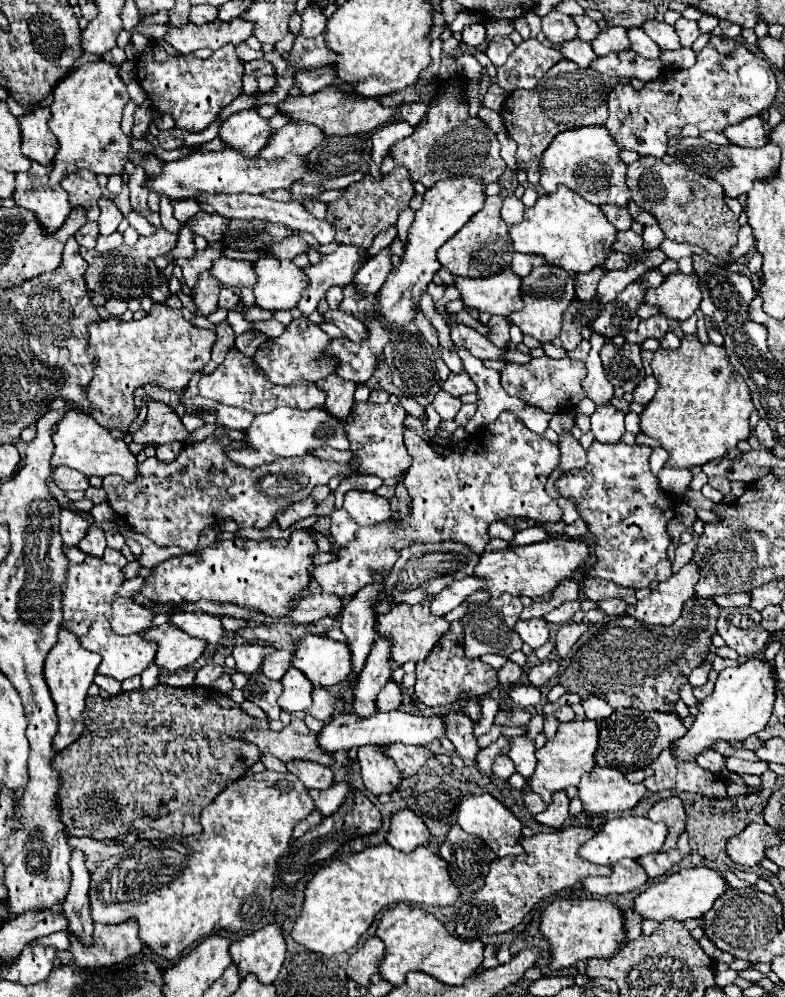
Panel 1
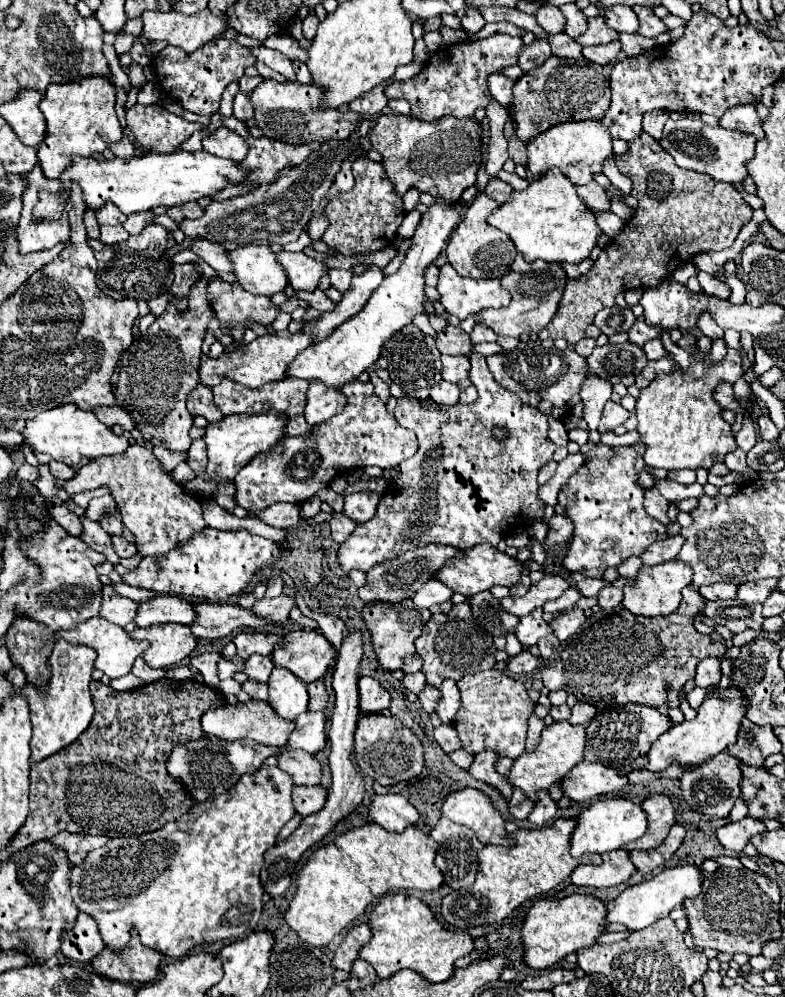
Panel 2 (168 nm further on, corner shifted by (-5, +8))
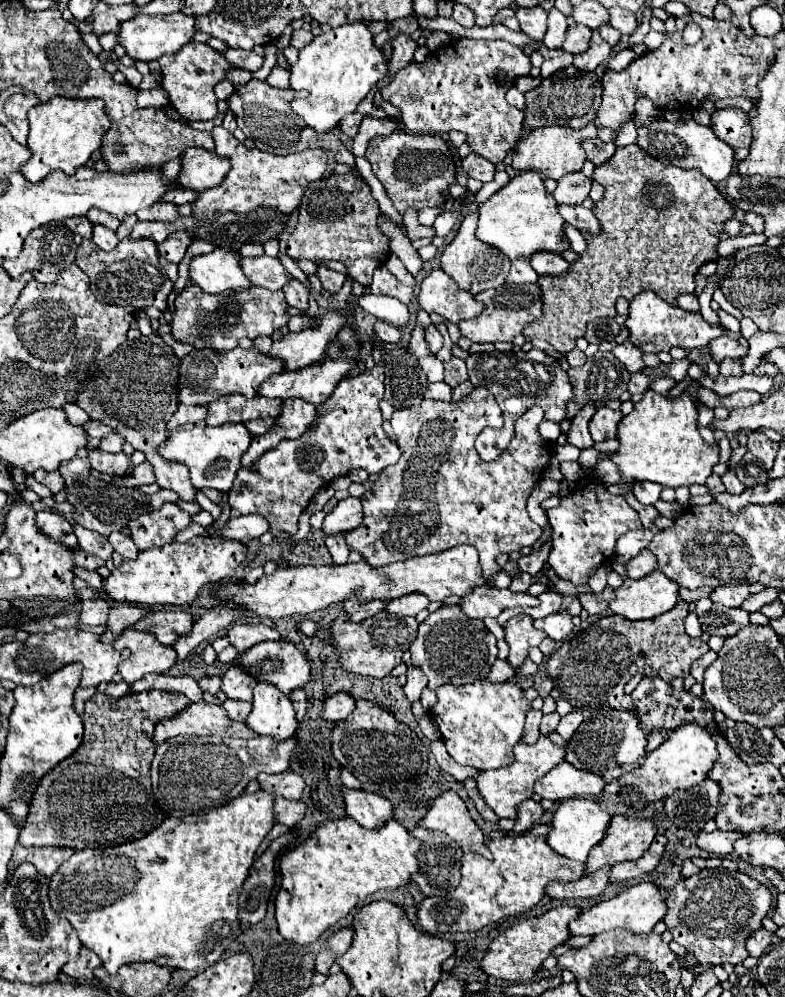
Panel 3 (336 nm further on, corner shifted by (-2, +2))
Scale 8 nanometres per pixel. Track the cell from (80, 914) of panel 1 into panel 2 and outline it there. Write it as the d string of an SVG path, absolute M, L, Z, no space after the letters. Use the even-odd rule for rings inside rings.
M81 912L75 926L63 936L63 944L61 944L61 952L79 964L87 964L91 962L101 950L105 948L103 940L99 938L99 930L95 920Z

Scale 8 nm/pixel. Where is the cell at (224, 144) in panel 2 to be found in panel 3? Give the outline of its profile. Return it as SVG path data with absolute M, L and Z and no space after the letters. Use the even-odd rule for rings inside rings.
M188 148L182 158L180 182L184 188L202 192L212 186L218 186L230 170L230 160L206 148Z

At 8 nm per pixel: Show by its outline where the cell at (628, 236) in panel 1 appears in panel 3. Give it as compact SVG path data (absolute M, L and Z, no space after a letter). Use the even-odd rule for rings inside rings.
M560 206L560 214L568 224L578 228L580 232L584 230L592 236L598 236L600 230L602 230L602 226L600 226L598 218L594 216L594 212L586 210L584 206Z

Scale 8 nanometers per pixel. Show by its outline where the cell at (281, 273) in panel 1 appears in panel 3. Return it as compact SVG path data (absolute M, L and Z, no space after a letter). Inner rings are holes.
M216 248L210 254L202 254L190 262L190 278L196 286L210 294L226 290L252 288L252 282L242 272L242 256L224 248Z

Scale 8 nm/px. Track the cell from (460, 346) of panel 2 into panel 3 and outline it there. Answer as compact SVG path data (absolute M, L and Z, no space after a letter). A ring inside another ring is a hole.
M416 324L414 332L412 332L412 336L410 336L408 350L410 350L412 354L416 354L418 358L424 358L424 356L430 354L430 350L428 350L428 342L426 342L426 338L424 338L424 328L422 328L420 324Z

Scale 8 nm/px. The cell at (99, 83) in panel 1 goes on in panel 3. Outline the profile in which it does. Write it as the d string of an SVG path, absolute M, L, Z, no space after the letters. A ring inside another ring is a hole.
M54 96L48 102L34 106L28 112L28 122L28 148L32 150L32 158L22 168L22 174L34 184L44 180L56 168L70 174L74 172L74 168L84 166L92 152L96 152L102 146L102 138L110 128L110 118L104 110L104 100L100 98L78 100Z

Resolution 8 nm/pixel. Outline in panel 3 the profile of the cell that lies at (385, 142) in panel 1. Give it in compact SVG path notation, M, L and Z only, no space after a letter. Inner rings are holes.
M452 40L444 48L430 52L422 64L410 62L402 68L392 84L382 88L382 98L392 106L400 108L402 122L410 132L420 134L442 134L450 130L460 130L468 134L468 144L472 150L486 160L498 164L504 160L506 152L512 150L522 136L524 112L508 106L504 100L506 90L514 84L516 76L526 76L530 72L530 58L514 44L506 40Z

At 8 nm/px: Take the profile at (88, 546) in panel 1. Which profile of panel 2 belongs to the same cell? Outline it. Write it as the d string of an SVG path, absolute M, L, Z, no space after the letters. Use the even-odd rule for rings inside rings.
M81 516L81 522L83 522L83 534L81 534L81 538L85 540L85 544L91 546L93 550L105 554L105 558L107 558L111 564L119 562L119 556L115 554L113 544L111 544L111 536L99 526L99 522L89 520L87 516Z

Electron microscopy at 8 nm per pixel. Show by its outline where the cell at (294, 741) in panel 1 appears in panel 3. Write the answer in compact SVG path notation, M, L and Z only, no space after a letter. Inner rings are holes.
M190 704L184 714L170 718L168 722L160 722L156 726L154 742L162 744L168 738L192 734L192 736L222 736L222 738L256 738L256 732L248 728L244 722L236 722L228 718L222 706L214 704Z

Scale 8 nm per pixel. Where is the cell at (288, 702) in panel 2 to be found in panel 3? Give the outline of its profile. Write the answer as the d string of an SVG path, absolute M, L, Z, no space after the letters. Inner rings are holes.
M260 682L254 690L254 708L246 724L262 736L274 736L278 740L290 738L298 730L296 710L292 700L270 682Z

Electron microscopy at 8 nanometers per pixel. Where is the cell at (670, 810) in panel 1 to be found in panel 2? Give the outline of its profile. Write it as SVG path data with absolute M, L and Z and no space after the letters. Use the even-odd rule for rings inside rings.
M651 796L641 802L641 808L647 816L647 832L639 840L627 844L627 850L651 850L657 848L669 834L669 828L675 824L675 810L669 796Z

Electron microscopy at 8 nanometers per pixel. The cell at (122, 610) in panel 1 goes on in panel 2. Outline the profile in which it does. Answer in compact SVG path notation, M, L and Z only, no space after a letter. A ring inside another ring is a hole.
M111 584L103 586L103 604L101 604L101 612L99 616L107 618L109 622L117 624L117 626L125 626L135 618L137 612L137 602L119 596Z

